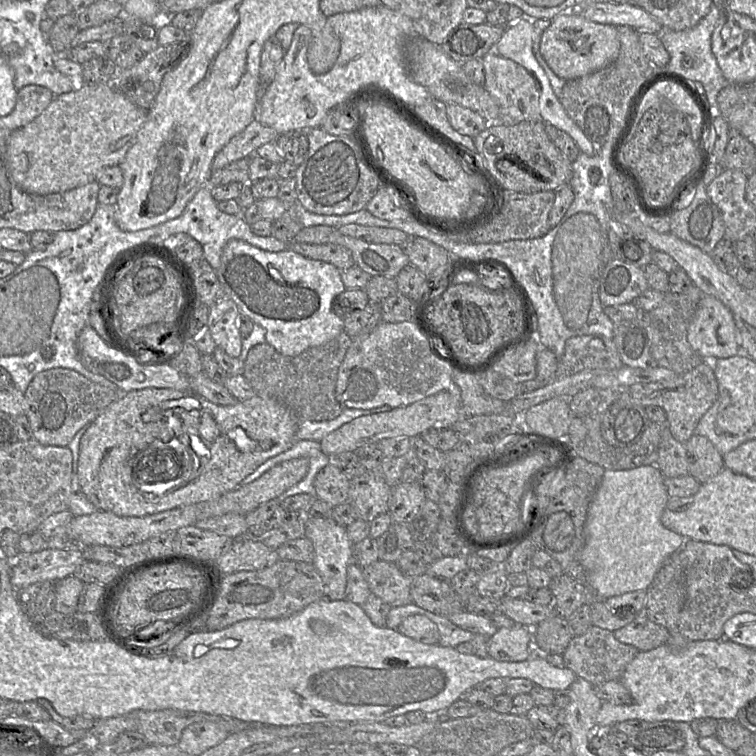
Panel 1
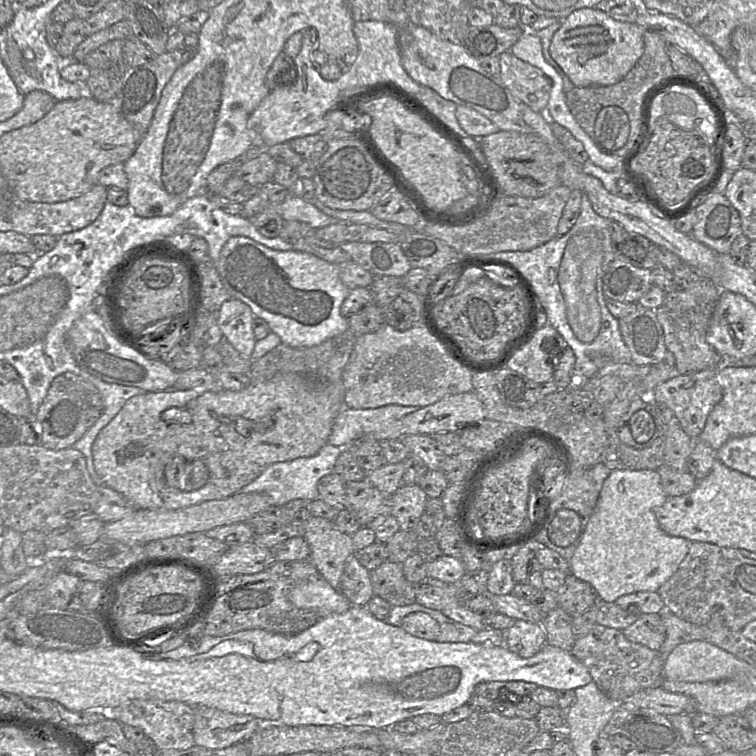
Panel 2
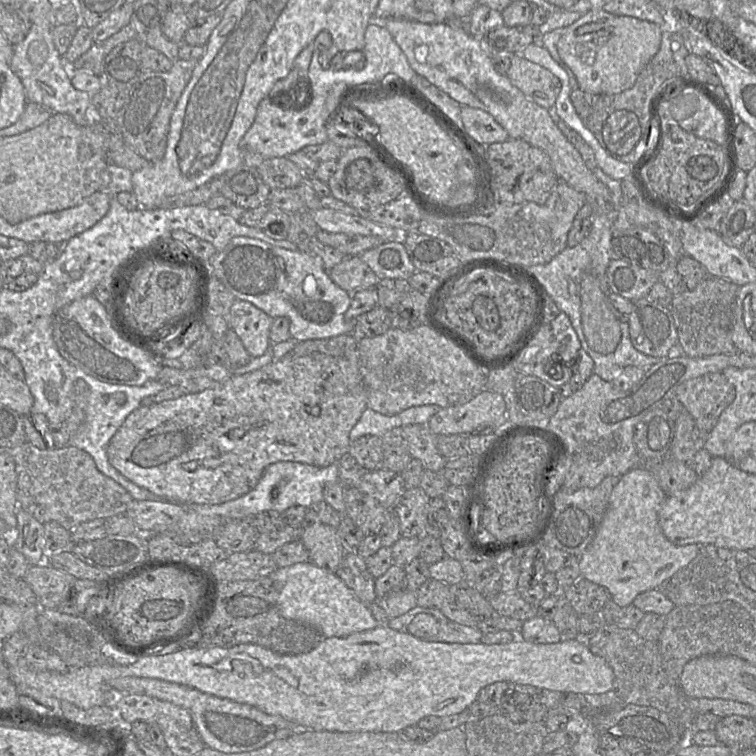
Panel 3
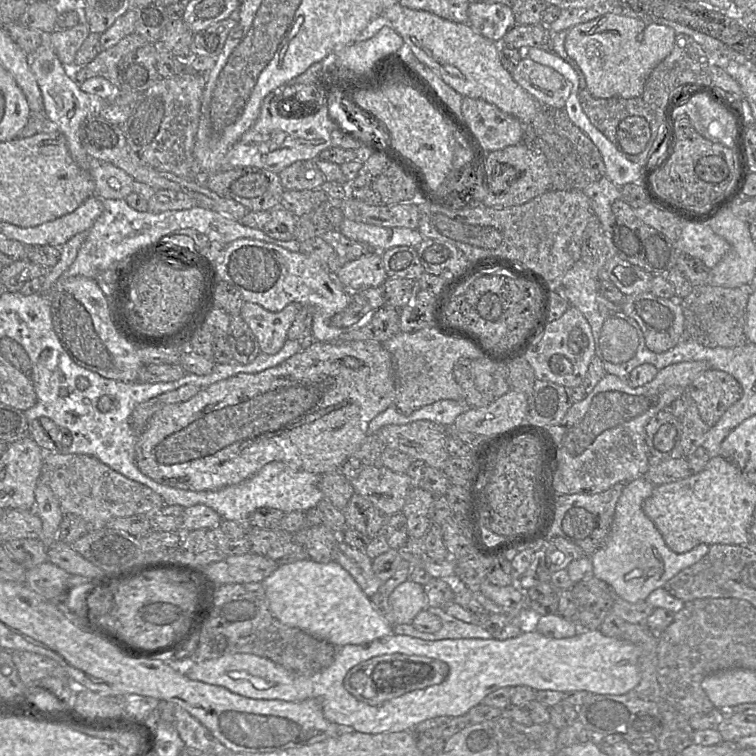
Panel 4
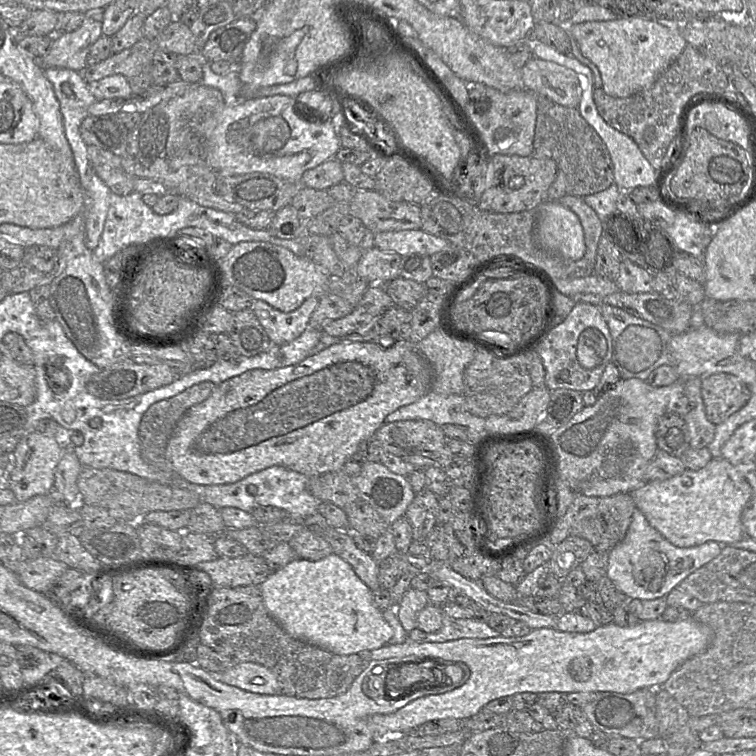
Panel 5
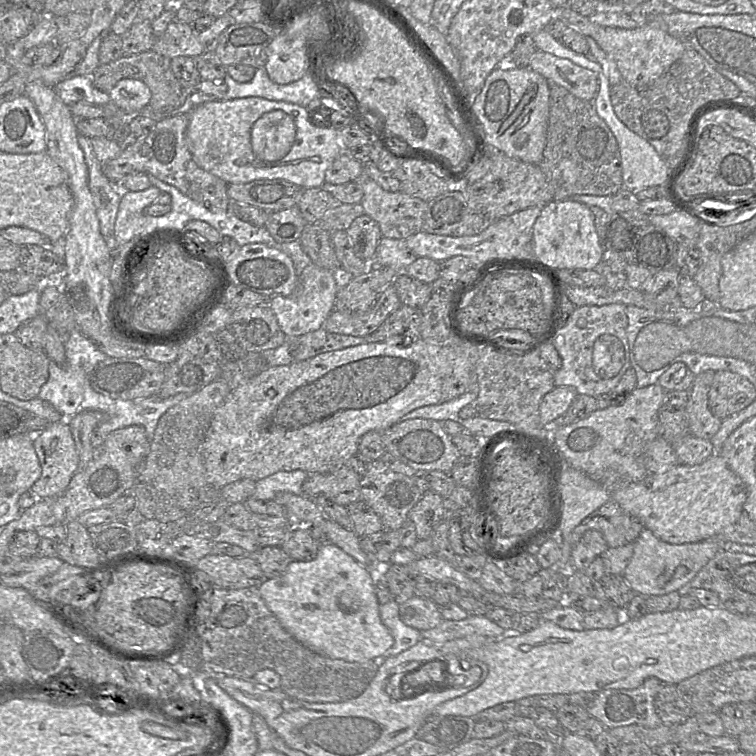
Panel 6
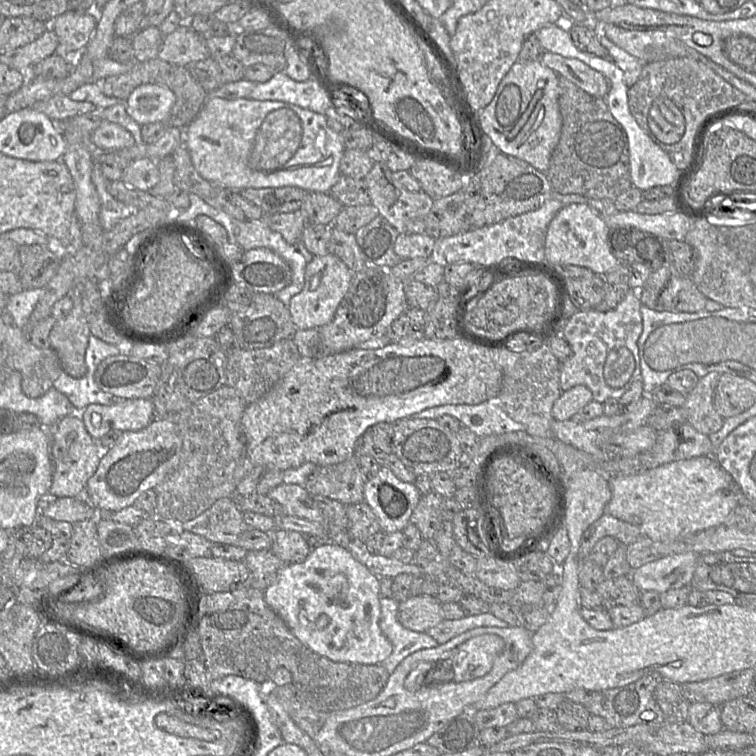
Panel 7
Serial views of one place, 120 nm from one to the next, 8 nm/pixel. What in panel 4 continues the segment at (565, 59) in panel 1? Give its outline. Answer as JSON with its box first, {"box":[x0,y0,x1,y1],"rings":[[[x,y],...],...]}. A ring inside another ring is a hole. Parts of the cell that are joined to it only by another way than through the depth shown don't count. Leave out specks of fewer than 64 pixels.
{"box":[564,12,675,99],"rings":[[[608,12],[570,28],[564,47],[584,74],[590,94],[596,98],[629,99],[642,93],[652,70],[672,51],[675,36],[669,26]]]}

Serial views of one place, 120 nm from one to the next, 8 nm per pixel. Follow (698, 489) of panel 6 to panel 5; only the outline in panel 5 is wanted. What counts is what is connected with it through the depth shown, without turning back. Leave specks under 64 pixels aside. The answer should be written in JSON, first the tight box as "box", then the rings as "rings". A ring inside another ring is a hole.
{"box":[631,458,753,548],"rings":[[[724,458],[712,459],[700,470],[686,469],[663,481],[647,482],[631,492],[632,499],[650,525],[676,547],[688,548],[715,541],[732,545],[746,535],[742,515],[753,489],[744,475]]]}

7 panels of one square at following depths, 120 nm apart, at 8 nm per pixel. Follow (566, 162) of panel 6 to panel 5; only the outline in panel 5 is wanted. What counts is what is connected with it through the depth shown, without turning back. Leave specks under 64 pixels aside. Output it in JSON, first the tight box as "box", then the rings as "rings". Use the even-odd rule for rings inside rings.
{"box":[533,97,614,201],"rings":[[[538,97],[533,149],[534,155],[551,159],[557,165],[557,176],[546,193],[546,201],[558,200],[564,196],[592,195],[614,183],[609,152],[578,108],[565,107],[545,97]]]}

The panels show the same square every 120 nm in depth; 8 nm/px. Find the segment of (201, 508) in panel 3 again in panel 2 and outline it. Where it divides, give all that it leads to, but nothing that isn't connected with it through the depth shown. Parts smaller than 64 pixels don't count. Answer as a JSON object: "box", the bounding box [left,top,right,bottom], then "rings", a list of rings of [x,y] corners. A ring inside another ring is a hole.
{"box":[240,443,342,507],"rings":[[[327,443],[314,456],[274,463],[267,467],[255,480],[244,486],[240,492],[267,494],[272,499],[272,506],[278,507],[283,507],[288,502],[296,499],[306,501],[318,499],[318,482],[322,477],[334,472],[335,463],[341,451],[342,448]]]}

